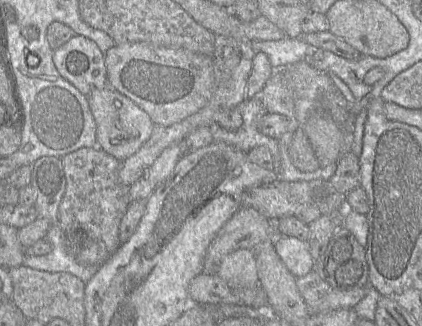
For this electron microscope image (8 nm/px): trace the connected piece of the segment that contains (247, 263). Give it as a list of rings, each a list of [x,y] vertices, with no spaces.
[[[240,248],[226,255],[215,274],[236,288],[248,288],[259,284],[256,259],[252,249]]]

